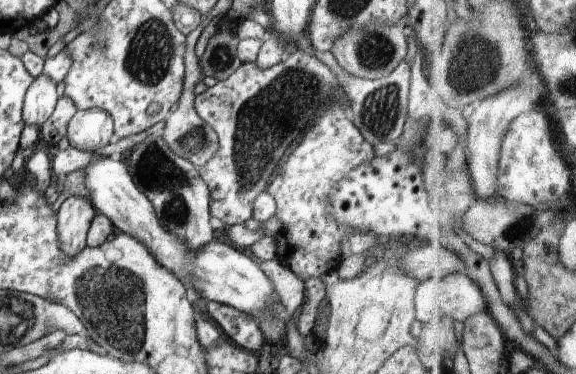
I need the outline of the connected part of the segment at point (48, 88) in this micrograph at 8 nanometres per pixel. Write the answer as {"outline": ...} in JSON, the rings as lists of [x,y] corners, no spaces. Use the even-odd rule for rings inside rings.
{"outline":[[[43,73],[34,78],[24,95],[22,116],[25,124],[35,123],[40,126],[53,113],[59,98],[56,85]]]}

